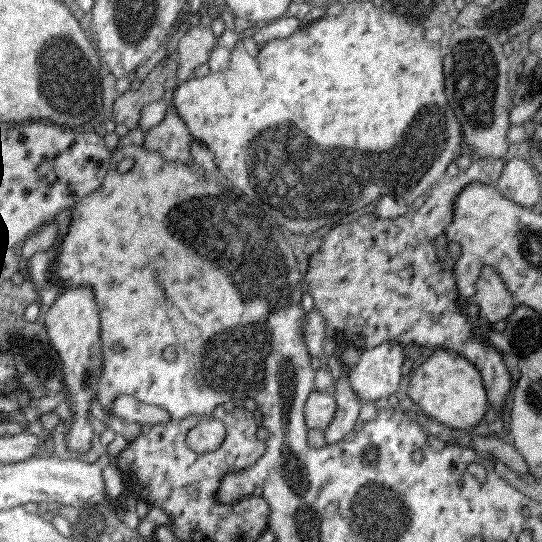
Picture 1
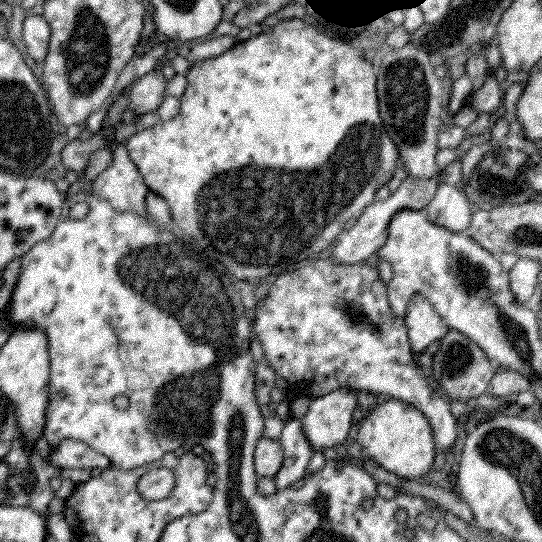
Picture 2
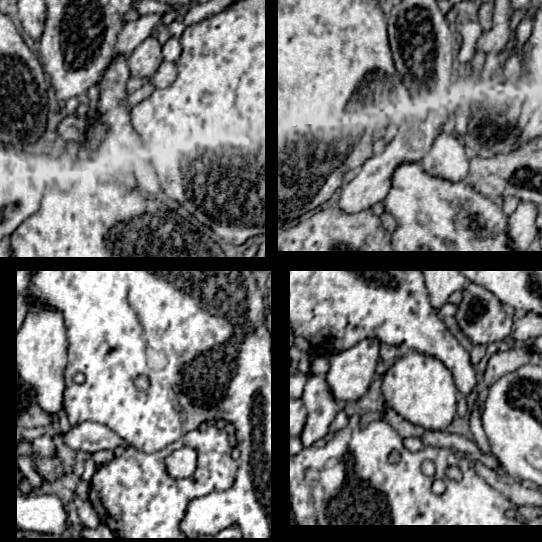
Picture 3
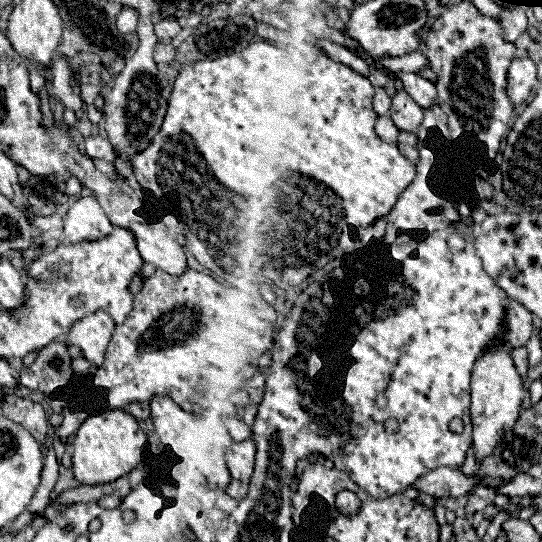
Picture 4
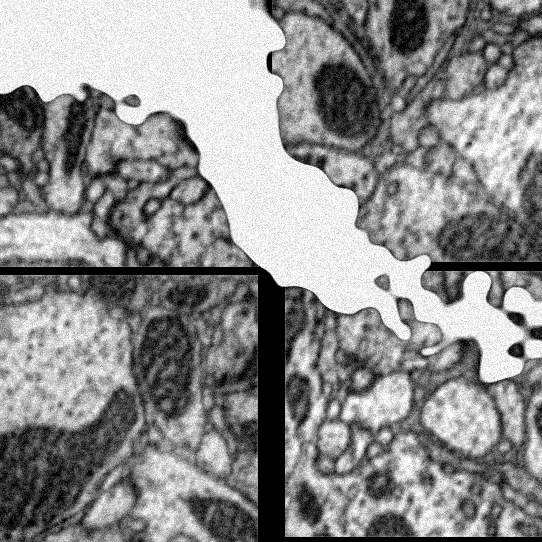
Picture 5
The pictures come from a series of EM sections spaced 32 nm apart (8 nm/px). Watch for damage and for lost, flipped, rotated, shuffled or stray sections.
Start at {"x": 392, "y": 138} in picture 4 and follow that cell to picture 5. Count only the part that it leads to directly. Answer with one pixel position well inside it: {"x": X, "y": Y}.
{"x": 495, "y": 76}

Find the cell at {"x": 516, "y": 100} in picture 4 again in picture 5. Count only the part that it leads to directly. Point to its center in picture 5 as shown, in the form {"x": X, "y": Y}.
{"x": 352, "y": 1}

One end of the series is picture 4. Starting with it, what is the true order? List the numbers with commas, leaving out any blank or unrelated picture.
4, 3, 2, 1, 5

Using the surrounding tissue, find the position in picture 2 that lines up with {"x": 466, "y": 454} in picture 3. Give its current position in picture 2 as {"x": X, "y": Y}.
{"x": 440, "y": 504}

